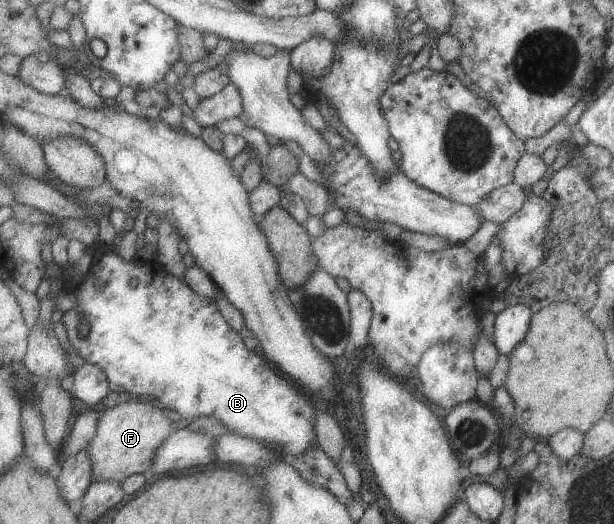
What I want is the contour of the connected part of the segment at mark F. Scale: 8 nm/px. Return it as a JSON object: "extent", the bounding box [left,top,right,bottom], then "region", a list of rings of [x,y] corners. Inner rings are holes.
{"extent":[88,398,176,483],"region":[[[133,398],[114,408],[104,410],[98,421],[96,437],[88,447],[92,457],[92,481],[116,481],[123,483],[136,474],[148,474],[156,459],[156,449],[176,432],[173,417],[161,405],[154,407],[150,403]]]}

